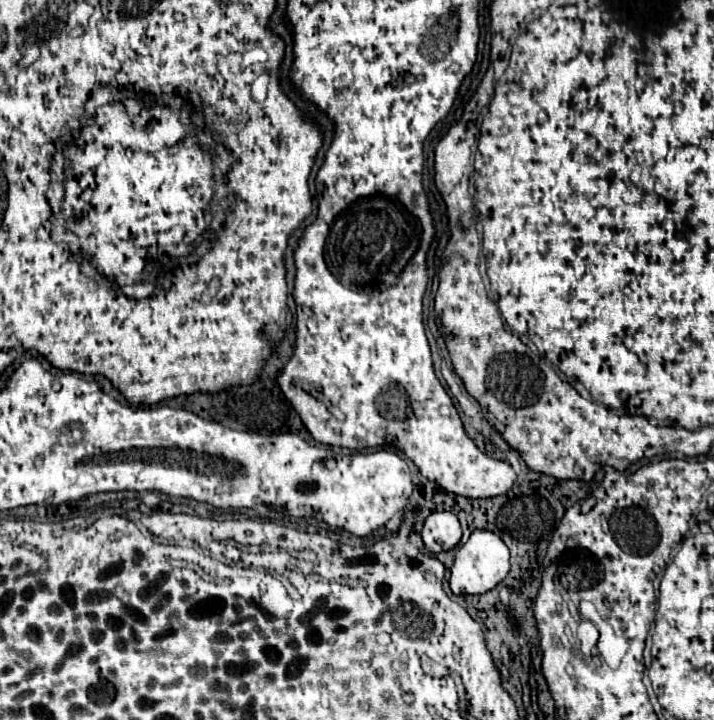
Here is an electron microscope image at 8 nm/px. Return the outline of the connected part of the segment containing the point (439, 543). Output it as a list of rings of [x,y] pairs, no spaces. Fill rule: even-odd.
[[[449,511],[431,513],[423,523],[421,537],[425,547],[433,553],[453,549],[461,539],[461,525],[457,515]]]

